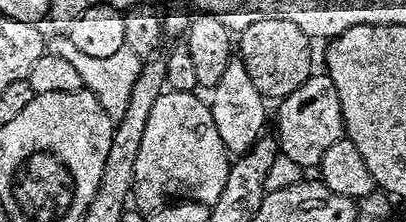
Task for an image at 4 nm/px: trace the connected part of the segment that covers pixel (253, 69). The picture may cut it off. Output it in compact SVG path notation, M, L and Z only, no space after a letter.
M251 19L246 22L243 34L237 37L237 57L243 62L253 87L264 99L282 99L289 96L313 72L311 66L312 38L301 31L289 19Z

